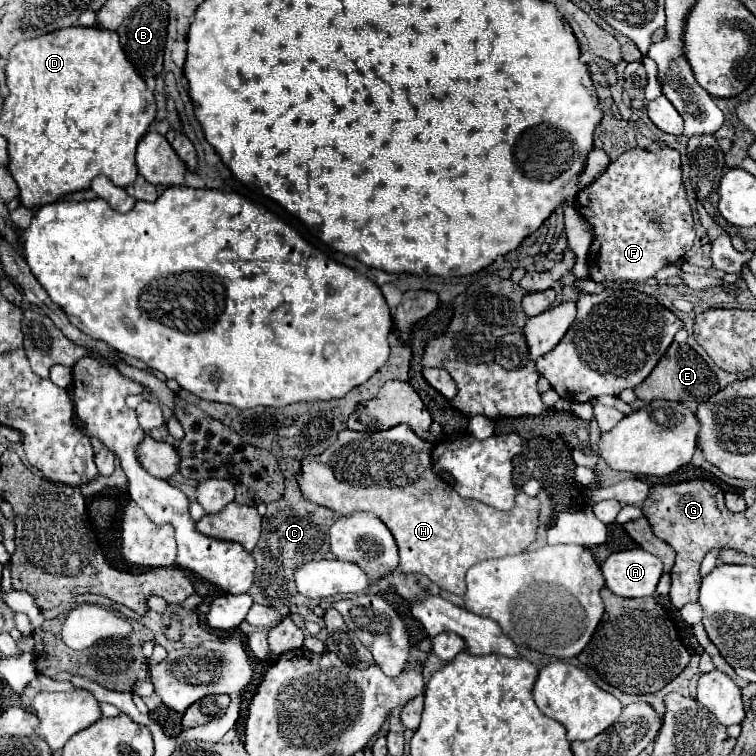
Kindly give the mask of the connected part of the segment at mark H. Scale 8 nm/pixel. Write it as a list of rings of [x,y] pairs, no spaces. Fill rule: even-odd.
[[[396,425],[394,429],[374,433],[358,433],[346,429],[340,431],[336,443],[328,447],[322,455],[302,459],[302,473],[298,475],[298,483],[302,493],[312,503],[334,509],[340,515],[348,515],[354,511],[376,513],[382,523],[392,531],[398,543],[402,573],[426,575],[440,589],[462,597],[466,593],[464,577],[472,565],[494,557],[518,555],[536,541],[540,501],[536,497],[520,493],[512,511],[498,511],[486,503],[464,499],[456,491],[448,489],[448,485],[432,473],[430,449],[432,443],[420,439],[416,433],[412,433],[412,429],[408,429],[408,425]]]

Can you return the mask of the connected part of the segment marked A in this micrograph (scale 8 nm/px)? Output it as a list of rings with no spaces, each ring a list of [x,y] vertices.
[[[644,549],[612,553],[602,563],[606,587],[620,597],[648,597],[656,591],[662,575],[662,561]]]

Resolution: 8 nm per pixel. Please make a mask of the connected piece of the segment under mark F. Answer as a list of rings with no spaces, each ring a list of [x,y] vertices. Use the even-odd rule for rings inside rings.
[[[634,147],[622,153],[608,169],[576,197],[576,209],[594,229],[588,267],[594,281],[646,281],[664,265],[690,251],[696,231],[682,185],[680,153],[672,147],[646,151]]]

